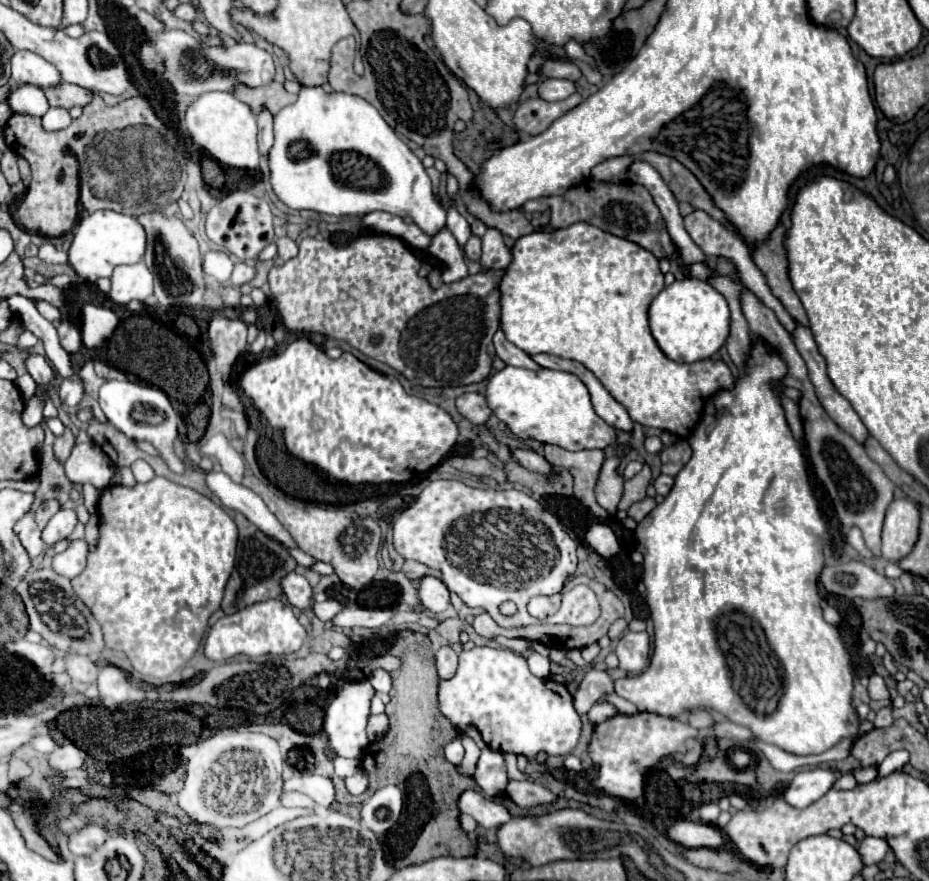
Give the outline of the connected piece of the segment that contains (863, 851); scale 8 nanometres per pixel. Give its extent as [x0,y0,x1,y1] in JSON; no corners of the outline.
[858,837,888,865]

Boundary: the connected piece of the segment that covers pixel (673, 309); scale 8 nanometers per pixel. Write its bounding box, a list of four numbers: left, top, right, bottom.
[648,279,730,363]

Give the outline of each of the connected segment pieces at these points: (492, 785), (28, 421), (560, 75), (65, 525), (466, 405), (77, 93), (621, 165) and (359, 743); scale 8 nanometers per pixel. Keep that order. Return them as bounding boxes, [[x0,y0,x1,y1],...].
[[474,747,508,797],[22,397,42,427],[540,61,582,81],[42,507,78,545],[456,393,492,423],[42,83,90,107],[592,157,632,183],[324,681,374,757]]

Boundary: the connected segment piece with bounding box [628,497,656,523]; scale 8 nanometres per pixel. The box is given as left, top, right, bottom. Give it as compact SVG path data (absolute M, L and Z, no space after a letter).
M646 497L628 509L628 517L632 517L636 523L640 523L654 507L656 507L656 501L652 497Z

